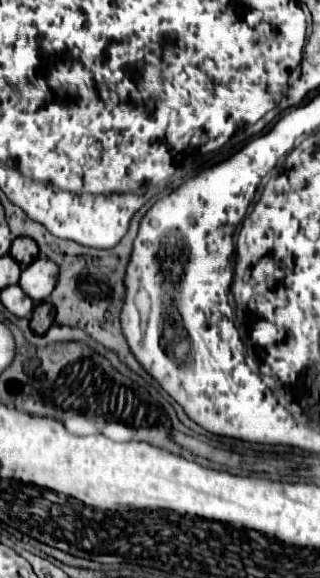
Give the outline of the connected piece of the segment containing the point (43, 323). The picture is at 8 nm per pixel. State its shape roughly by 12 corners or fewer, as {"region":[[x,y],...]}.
{"region":[[37,303],[29,327],[35,335],[45,335],[53,325],[51,303]]}

